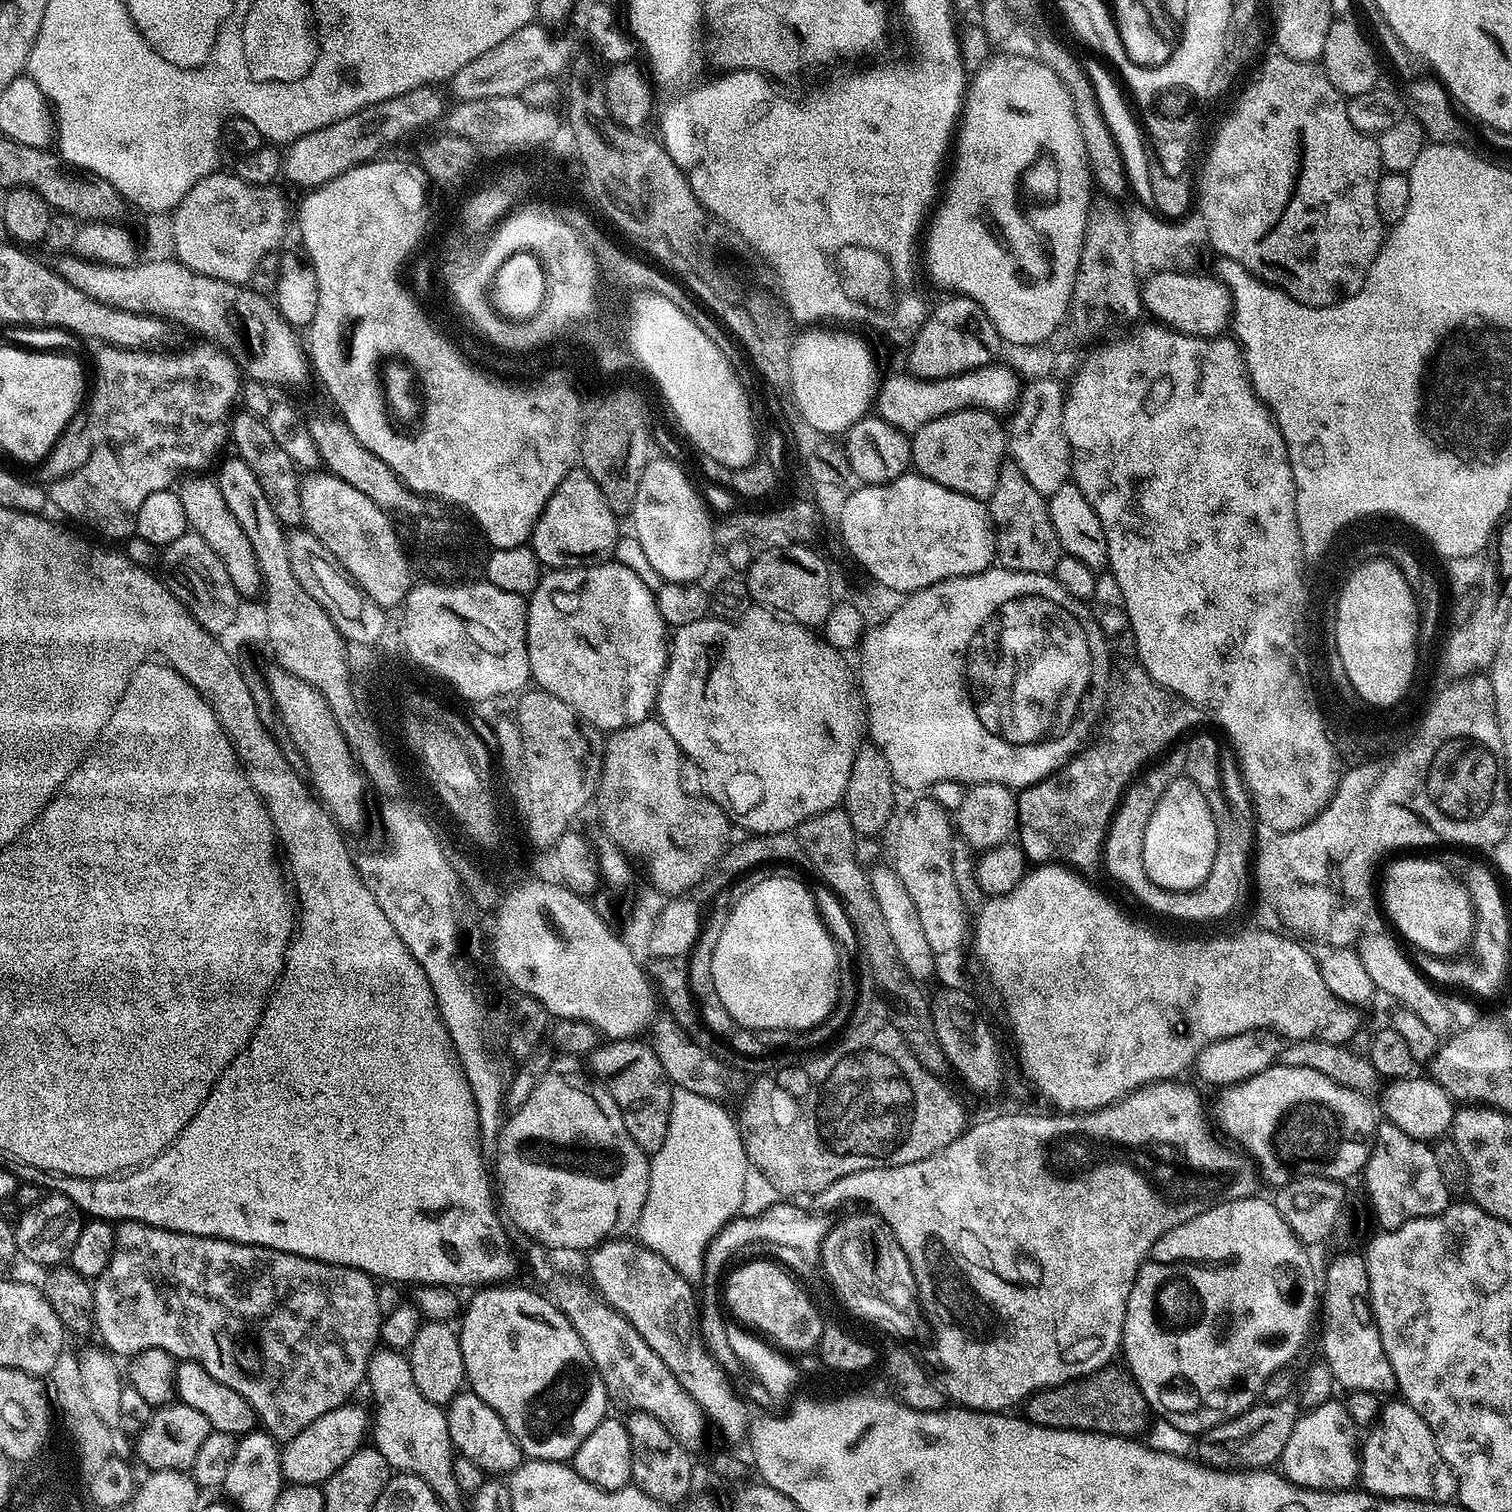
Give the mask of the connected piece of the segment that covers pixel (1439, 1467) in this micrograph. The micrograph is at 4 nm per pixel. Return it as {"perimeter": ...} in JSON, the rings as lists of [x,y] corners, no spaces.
{"perimeter":[[[1403,1402],[1385,1403],[1380,1409],[1380,1419],[1376,1421],[1368,1437],[1363,1437],[1360,1449],[1359,1483],[1363,1491],[1374,1496],[1391,1496],[1402,1500],[1429,1500],[1431,1504],[1446,1504],[1456,1496],[1456,1475],[1442,1458],[1434,1442],[1430,1426],[1412,1407]]]}

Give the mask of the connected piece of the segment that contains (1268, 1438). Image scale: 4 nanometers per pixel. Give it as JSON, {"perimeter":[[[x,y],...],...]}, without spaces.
{"perimeter":[[[1292,1398],[1273,1404],[1257,1402],[1240,1416],[1214,1426],[1208,1432],[1203,1433],[1195,1445],[1195,1455],[1209,1468],[1271,1469],[1279,1461],[1282,1450],[1286,1450],[1286,1441],[1290,1438],[1290,1430],[1294,1430],[1296,1418],[1301,1415],[1301,1412],[1299,1403]]]}

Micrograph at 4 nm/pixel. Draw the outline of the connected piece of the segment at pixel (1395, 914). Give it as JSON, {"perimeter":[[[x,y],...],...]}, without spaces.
{"perimeter":[[[1408,854],[1405,856],[1408,856],[1405,858],[1405,860],[1394,861],[1393,864],[1390,865],[1389,868],[1386,869],[1384,872],[1384,900],[1382,896],[1383,911],[1386,913],[1386,916],[1387,916],[1386,911],[1388,911],[1388,916],[1390,919],[1392,919],[1393,926],[1397,928],[1397,930],[1395,929],[1395,931],[1399,933],[1399,935],[1403,937],[1405,941],[1407,941],[1406,939],[1408,939],[1413,949],[1421,948],[1422,950],[1428,951],[1429,954],[1434,955],[1436,957],[1455,957],[1457,954],[1463,953],[1465,949],[1469,947],[1469,940],[1472,937],[1472,922],[1473,922],[1471,902],[1470,898],[1468,897],[1468,892],[1465,888],[1465,885],[1461,883],[1459,879],[1458,881],[1456,881],[1455,874],[1452,873],[1451,870],[1448,869],[1446,865],[1439,864],[1439,862],[1436,860],[1423,860],[1423,858],[1420,857],[1423,855],[1420,854]]]}

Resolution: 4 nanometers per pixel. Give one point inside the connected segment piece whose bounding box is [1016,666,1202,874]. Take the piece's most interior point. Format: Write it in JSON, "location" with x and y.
{"location":[1064,818]}

